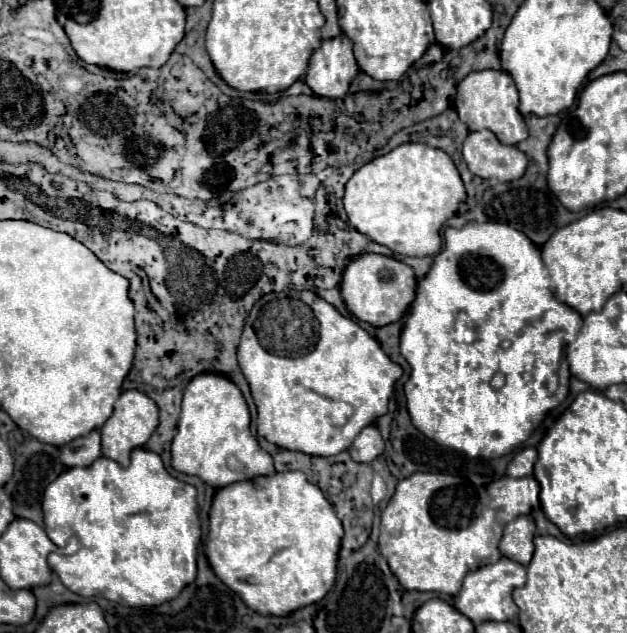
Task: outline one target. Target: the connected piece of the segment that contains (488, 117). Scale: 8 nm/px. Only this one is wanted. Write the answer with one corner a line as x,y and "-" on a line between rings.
485,69
485,71
475,71
469,73
461,83
459,91
455,97
455,109
459,119
469,127
469,131
483,131
489,129
493,131
503,145
517,145
523,139
527,139
527,125
523,115
517,109
519,105
519,95
517,87
507,71
495,71
495,69

